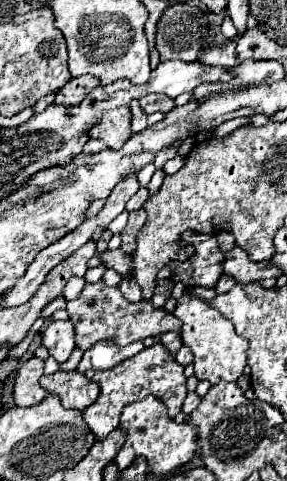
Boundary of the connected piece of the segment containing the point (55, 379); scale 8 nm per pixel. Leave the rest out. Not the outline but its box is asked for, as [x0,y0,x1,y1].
[41,372,99,410]

